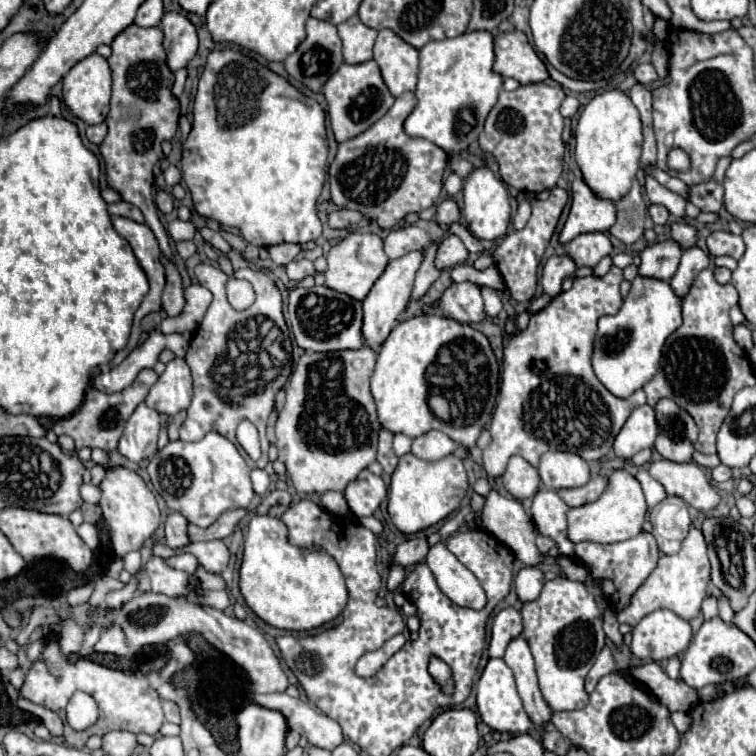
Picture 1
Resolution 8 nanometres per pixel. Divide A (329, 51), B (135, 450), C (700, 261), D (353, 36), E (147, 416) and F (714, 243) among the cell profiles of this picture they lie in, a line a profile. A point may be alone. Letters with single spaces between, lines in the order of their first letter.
A
B E
C
D
F

